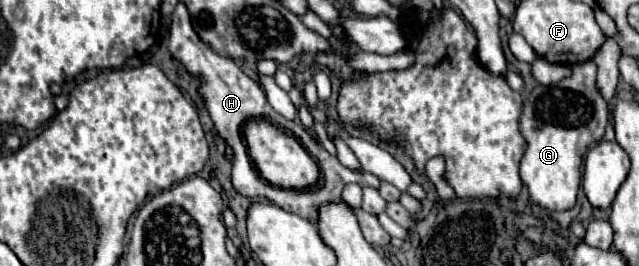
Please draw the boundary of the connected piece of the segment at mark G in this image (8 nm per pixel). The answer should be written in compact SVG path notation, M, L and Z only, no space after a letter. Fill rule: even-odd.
M592 60L572 66L572 74L552 86L536 86L524 104L520 118L522 136L528 142L520 162L520 178L532 202L550 210L568 210L576 204L580 168L592 142L602 140L608 124L608 104L596 88L596 64Z

